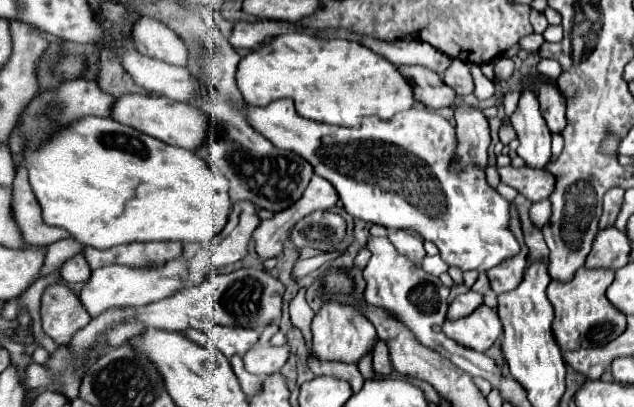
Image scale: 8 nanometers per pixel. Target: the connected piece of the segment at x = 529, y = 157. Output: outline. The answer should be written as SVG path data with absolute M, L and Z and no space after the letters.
M522 89L518 109L512 113L510 121L520 141L518 155L528 167L546 169L546 163L552 159L550 129L546 127L546 121L542 121L540 101L534 91Z

